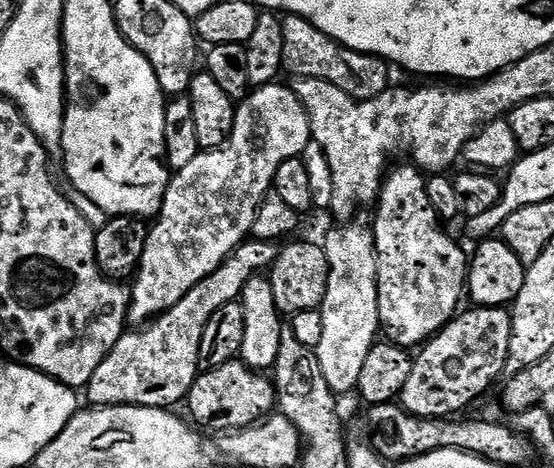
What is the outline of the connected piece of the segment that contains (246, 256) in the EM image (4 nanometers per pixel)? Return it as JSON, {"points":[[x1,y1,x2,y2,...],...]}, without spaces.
{"points":[[261,239,245,241,232,251,230,257,210,277,198,281,178,305,163,311,139,329,125,330,124,336,106,353,102,365,94,369,86,388,92,407,163,407,175,408,175,403,187,400,196,376,201,374,200,350,202,333,210,317,222,309,222,305,234,303,244,294,244,286,257,273,271,268,276,259,276,243]]}

